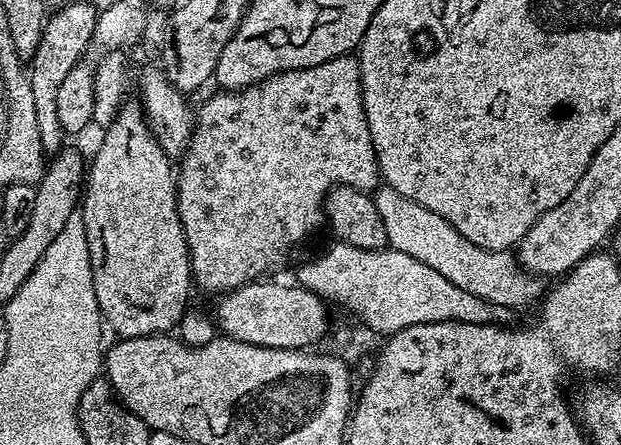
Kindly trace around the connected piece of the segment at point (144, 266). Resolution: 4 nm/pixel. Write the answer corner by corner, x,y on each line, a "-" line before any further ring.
127,100
114,117
112,124
105,126
102,142
94,153
94,162
88,165
88,174
85,176
84,192
81,195
80,212
84,219
84,233
88,235
88,255
92,263
92,287
96,291
96,303
102,312
102,320
107,326
110,325
118,332
119,338
123,337
157,337
169,334
177,330
182,322
182,316
188,312
186,300
190,297
192,290
192,274
190,271
190,252
184,235
184,227
180,223
178,214
178,179
176,167
172,159
167,156
160,147
160,143
154,137
153,131
146,124
145,112
137,100

